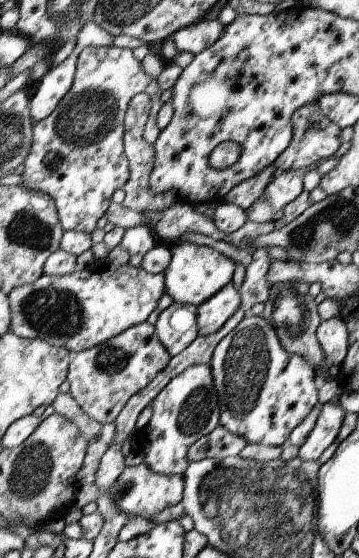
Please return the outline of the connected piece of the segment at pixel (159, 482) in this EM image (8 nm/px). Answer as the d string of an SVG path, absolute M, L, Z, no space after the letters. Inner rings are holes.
M142 463L138 466L126 467L110 487L108 495L119 511L127 514L129 518L145 517L149 520L164 509L181 503L183 490L182 476L157 475L147 467L147 464Z

